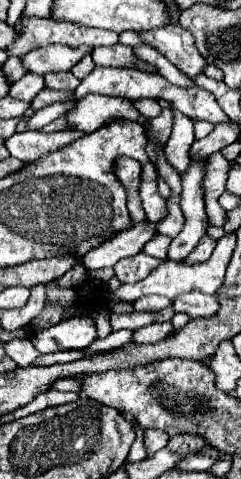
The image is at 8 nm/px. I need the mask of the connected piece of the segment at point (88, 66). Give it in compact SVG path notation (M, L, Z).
M87 54L83 60L79 60L79 62L71 68L71 72L73 72L79 80L83 80L83 78L93 70L93 68L95 68L95 64L93 60L91 60L91 56Z

